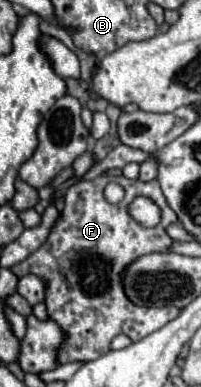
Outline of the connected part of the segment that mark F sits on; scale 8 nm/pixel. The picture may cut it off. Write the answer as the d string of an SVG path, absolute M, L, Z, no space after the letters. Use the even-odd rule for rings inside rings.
M99 175L93 181L79 181L65 191L65 209L47 237L59 239L61 243L55 249L41 249L33 253L33 271L43 281L47 281L47 269L53 269L53 261L59 263L57 267L65 275L65 279L61 279L63 283L47 283L49 287L45 293L49 319L55 319L67 333L59 353L59 363L91 361L109 351L115 335L123 333L131 341L139 341L179 315L177 307L135 307L121 289L121 273L127 263L145 253L169 251L171 237L165 233L165 227L171 223L177 223L177 219L175 213L167 207L157 179L151 183L139 183L123 175ZM111 181L125 189L125 197L117 205L107 203L103 197L103 189ZM139 195L149 197L161 209L161 221L151 229L139 225L135 219L129 219L129 203Z

